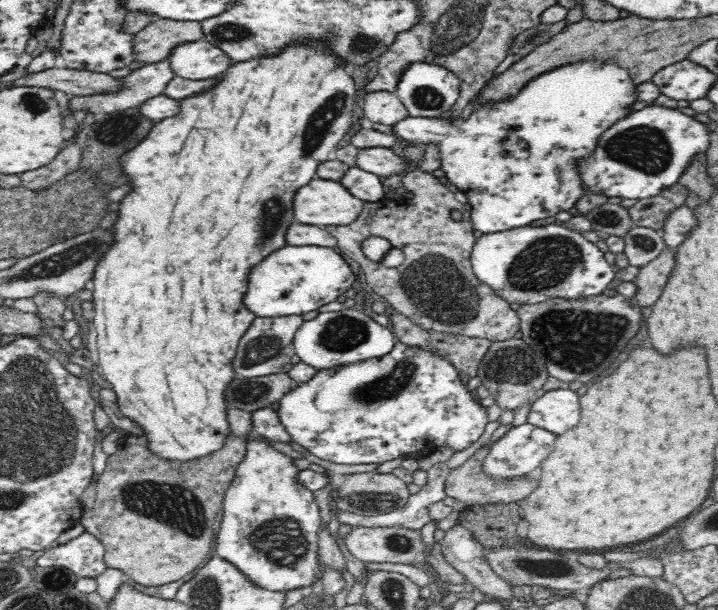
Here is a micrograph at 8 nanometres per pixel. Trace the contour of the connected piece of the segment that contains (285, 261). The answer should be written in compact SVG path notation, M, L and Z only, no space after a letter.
M290 246L264 257L248 274L248 290L243 296L244 306L257 317L301 316L334 302L356 280L352 269L339 253L323 246Z

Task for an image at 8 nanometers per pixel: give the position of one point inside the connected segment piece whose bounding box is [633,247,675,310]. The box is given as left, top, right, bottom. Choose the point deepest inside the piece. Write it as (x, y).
(653, 277)

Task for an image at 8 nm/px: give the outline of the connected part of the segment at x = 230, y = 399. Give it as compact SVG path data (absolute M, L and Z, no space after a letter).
M287 372L254 378L234 378L231 382L226 387L227 406L248 412L270 407L296 387Z

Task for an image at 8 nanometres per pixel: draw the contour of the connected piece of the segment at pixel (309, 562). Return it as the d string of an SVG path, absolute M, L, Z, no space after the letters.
M260 436L256 437L258 438L247 442L246 457L237 467L235 478L227 488L225 498L223 499L222 521L220 530L215 536L215 556L228 560L228 562L232 563L233 566L236 566L236 568L240 570L240 573L242 573L242 575L244 575L250 583L255 584L258 588L263 588L264 590L273 590L274 592L290 592L290 590L296 590L296 588L306 588L306 586L312 586L312 584L317 582L317 575L321 572L321 568L319 568L319 546L317 537L317 532L323 522L320 517L320 509L315 502L313 493L302 482L297 480L300 470L294 465L294 460L269 446L268 440L262 437L259 439Z

